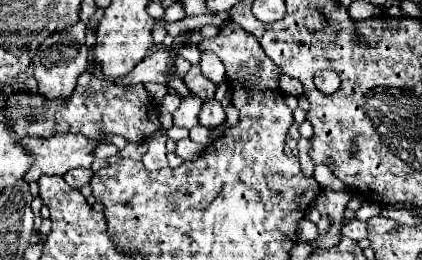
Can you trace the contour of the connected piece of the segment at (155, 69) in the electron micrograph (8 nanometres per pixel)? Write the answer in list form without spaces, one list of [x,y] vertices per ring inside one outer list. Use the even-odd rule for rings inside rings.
[[[158,50],[150,56],[146,56],[140,64],[136,64],[136,68],[132,72],[128,72],[128,76],[116,80],[116,84],[148,84],[148,82],[158,82],[158,84],[166,84],[170,78],[170,70],[174,70],[174,60],[172,54],[168,50]]]

